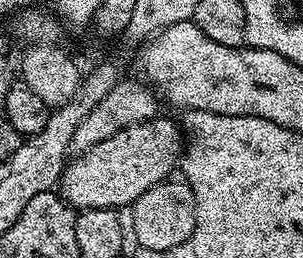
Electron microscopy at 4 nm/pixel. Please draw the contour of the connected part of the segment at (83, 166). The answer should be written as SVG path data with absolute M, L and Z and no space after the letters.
M164 115L150 121L117 131L109 139L101 139L92 149L78 154L64 168L61 178L61 196L72 209L118 209L134 205L149 187L160 185L176 172L185 148L185 137L180 126Z

